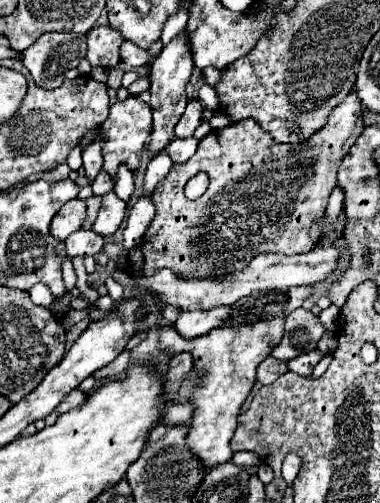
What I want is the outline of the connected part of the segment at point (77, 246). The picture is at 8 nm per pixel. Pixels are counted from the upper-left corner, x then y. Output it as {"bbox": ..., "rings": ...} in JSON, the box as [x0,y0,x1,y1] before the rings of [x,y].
{"bbox":[64,231,104,257],"rings":[[[76,231],[64,243],[68,257],[76,257],[76,255],[86,257],[86,255],[98,255],[102,251],[104,239],[94,231]]]}

